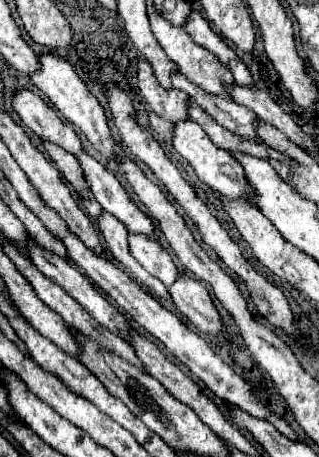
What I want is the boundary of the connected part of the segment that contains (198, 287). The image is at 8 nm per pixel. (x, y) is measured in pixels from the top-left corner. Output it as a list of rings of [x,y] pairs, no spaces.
[[[178,275],[168,287],[176,309],[200,331],[216,335],[222,329],[220,315],[210,299],[208,289],[190,275]]]

